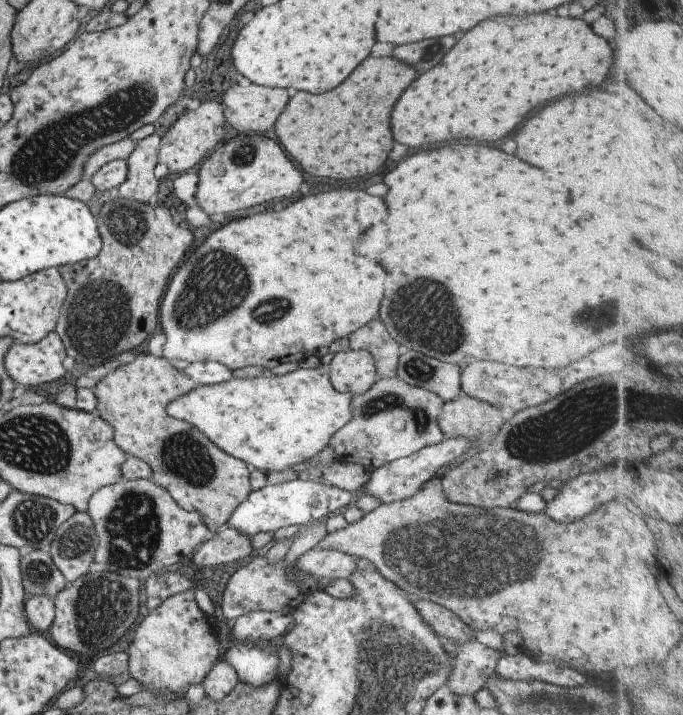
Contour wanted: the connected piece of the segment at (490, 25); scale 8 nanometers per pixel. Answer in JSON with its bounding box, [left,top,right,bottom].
[391,12,613,148]

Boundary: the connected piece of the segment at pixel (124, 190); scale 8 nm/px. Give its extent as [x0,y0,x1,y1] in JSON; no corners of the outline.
[118,133,159,203]

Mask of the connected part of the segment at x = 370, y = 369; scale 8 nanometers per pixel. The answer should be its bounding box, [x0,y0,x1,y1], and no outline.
[326,351,376,395]

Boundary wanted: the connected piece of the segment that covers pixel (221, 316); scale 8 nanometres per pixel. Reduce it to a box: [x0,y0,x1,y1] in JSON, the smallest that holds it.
[159,188,387,370]

